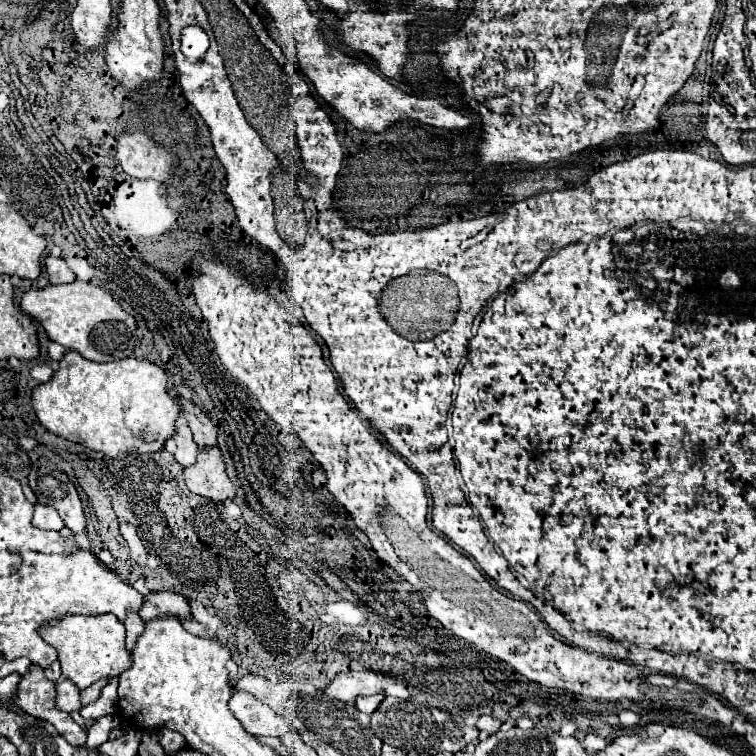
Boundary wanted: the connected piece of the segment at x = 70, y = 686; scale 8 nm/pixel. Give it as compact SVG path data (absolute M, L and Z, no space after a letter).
M63 680L55 684L55 706L63 712L73 712L81 708L79 688L71 680Z

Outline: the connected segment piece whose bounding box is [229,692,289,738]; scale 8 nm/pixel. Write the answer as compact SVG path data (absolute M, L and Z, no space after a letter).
M235 692L229 700L229 708L243 724L243 728L253 736L281 738L285 732L289 732L285 720L279 718L267 704L263 704L249 692Z

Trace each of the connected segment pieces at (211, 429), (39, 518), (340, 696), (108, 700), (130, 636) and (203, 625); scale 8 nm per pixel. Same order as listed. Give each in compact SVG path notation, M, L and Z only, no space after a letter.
M179 398L179 406L183 408L183 416L187 418L187 424L193 432L193 440L197 446L215 446L217 444L217 430L209 416L201 412L201 408L185 398Z
M35 504L33 526L41 528L41 530L60 531L65 524L63 524L63 520L59 518L59 514L53 512L53 508L49 508L49 506L41 506L41 504Z
M371 670L343 672L343 674L337 674L323 690L325 690L325 696L329 698L341 700L341 702L353 702L357 696L379 694L385 682L389 682L387 676Z
M111 678L109 684L103 688L99 700L81 708L79 714L83 714L85 718L99 718L105 714L115 714L115 710L117 710L117 678Z
M129 612L127 620L125 620L125 628L127 628L125 648L127 648L127 652L131 654L131 652L133 652L133 646L137 644L137 638L139 638L139 636L143 634L143 630L145 630L145 622L139 618L139 614Z
M191 600L191 610L193 610L193 618L183 620L183 626L191 634L197 634L199 638L219 638L225 642L225 638L219 636L219 618L215 614L211 614L201 602L195 600Z

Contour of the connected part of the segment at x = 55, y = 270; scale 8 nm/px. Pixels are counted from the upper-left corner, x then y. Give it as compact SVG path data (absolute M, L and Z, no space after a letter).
M47 256L45 258L45 272L47 272L49 284L67 284L67 282L75 280L75 274L69 270L69 266L65 264L63 258Z

